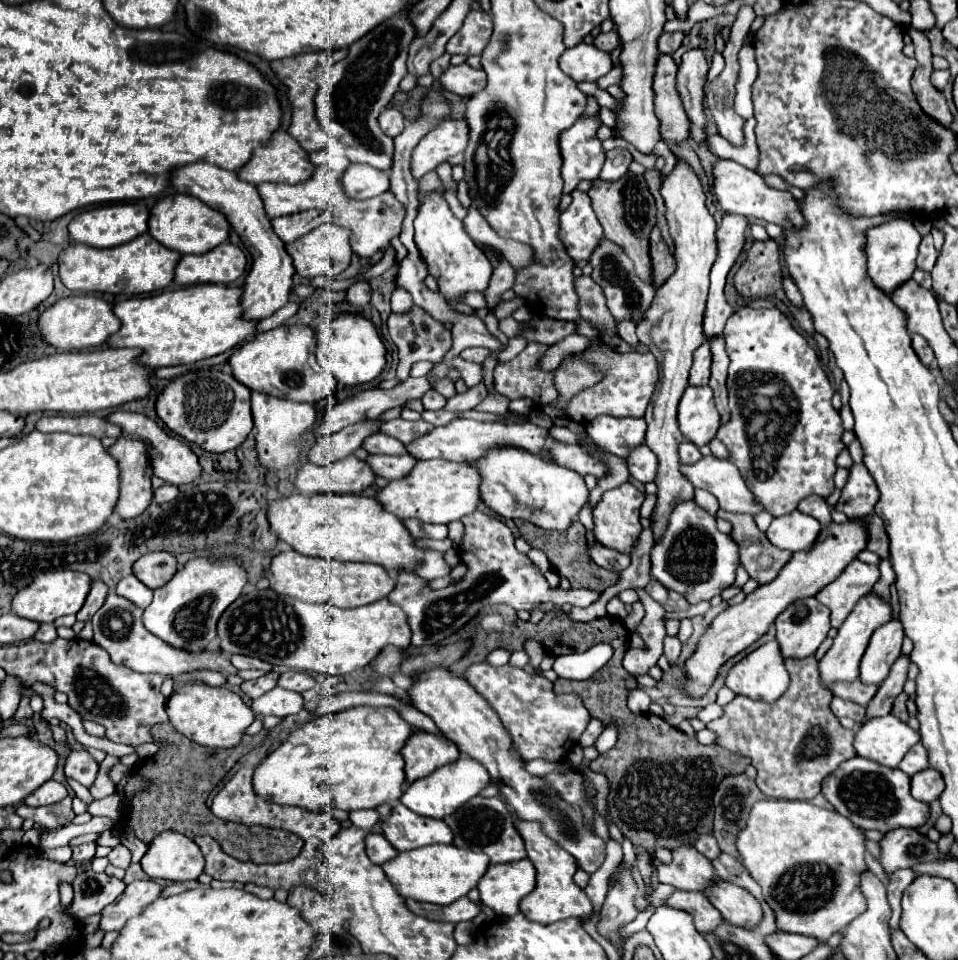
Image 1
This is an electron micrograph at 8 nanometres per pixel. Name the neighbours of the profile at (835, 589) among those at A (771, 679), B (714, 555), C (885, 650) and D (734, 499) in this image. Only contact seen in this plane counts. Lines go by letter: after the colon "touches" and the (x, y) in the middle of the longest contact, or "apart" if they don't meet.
A: apart
B: apart
C: apart
D: apart

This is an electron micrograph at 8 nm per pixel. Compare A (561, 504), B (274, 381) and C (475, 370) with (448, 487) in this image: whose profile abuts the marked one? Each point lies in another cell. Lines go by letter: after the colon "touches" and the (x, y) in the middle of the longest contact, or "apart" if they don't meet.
A: touches (479, 482)
B: apart
C: apart

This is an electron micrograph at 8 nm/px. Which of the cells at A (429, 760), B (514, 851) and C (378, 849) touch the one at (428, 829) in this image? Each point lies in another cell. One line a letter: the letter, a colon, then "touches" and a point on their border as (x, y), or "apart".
A: apart
B: touches (450, 828)
C: touches (390, 843)

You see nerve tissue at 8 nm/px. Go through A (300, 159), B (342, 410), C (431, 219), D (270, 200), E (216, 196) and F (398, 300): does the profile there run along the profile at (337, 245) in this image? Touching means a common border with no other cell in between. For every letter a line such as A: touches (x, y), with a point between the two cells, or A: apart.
A: apart
B: apart
C: apart
D: touches (348, 230)
E: touches (291, 259)
F: apart

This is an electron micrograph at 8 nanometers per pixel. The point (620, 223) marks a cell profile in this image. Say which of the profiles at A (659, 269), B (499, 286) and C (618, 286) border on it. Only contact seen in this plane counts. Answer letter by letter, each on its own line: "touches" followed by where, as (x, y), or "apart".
A: touches (648, 255)
B: apart
C: touches (629, 257)

